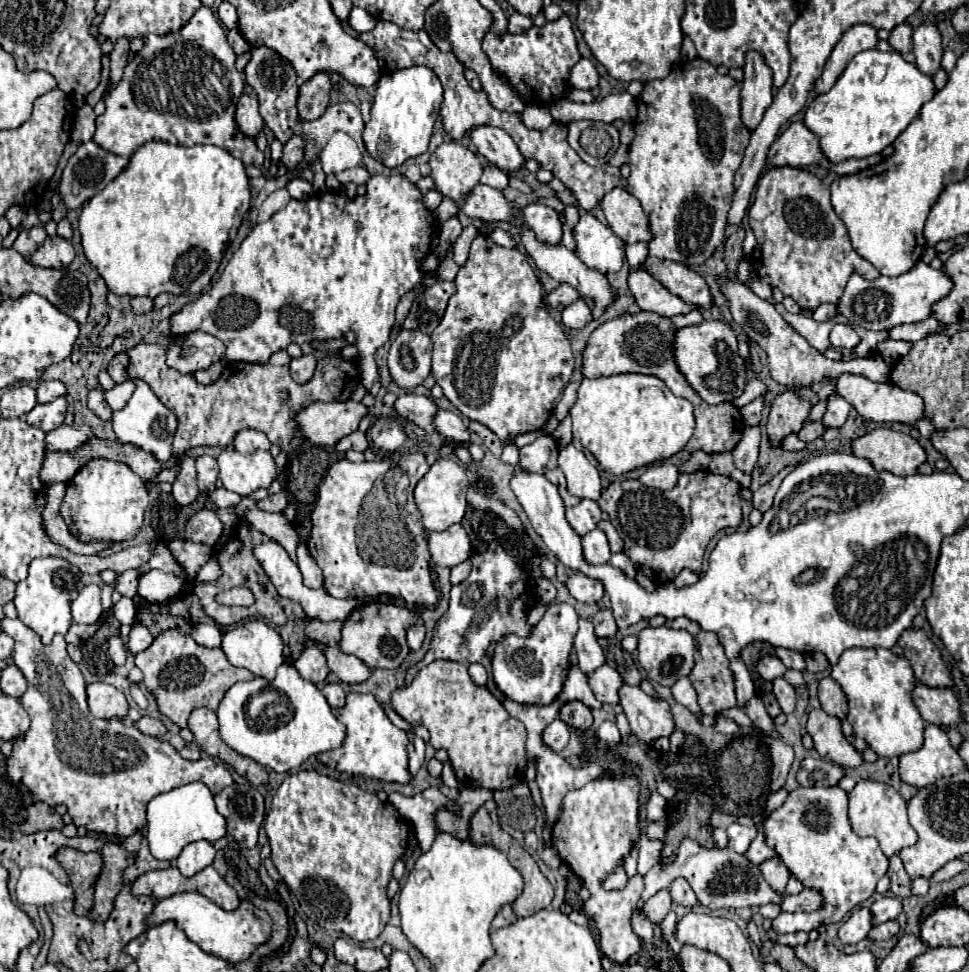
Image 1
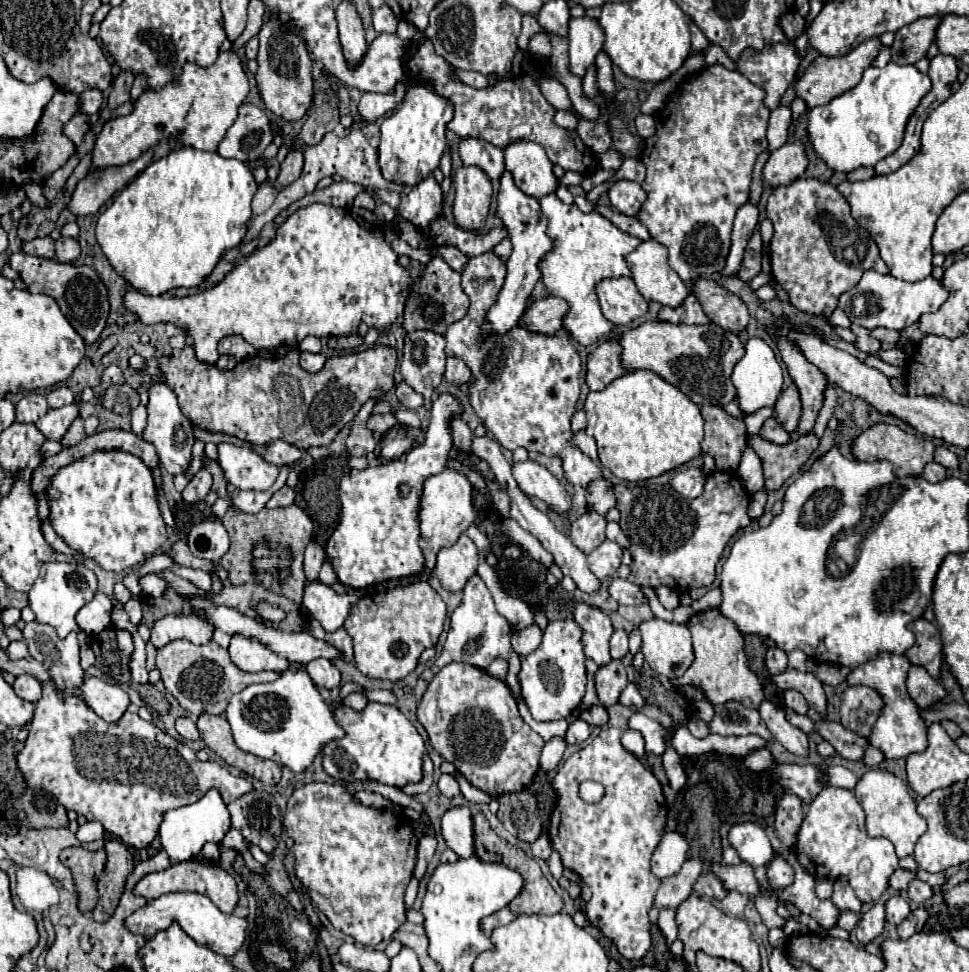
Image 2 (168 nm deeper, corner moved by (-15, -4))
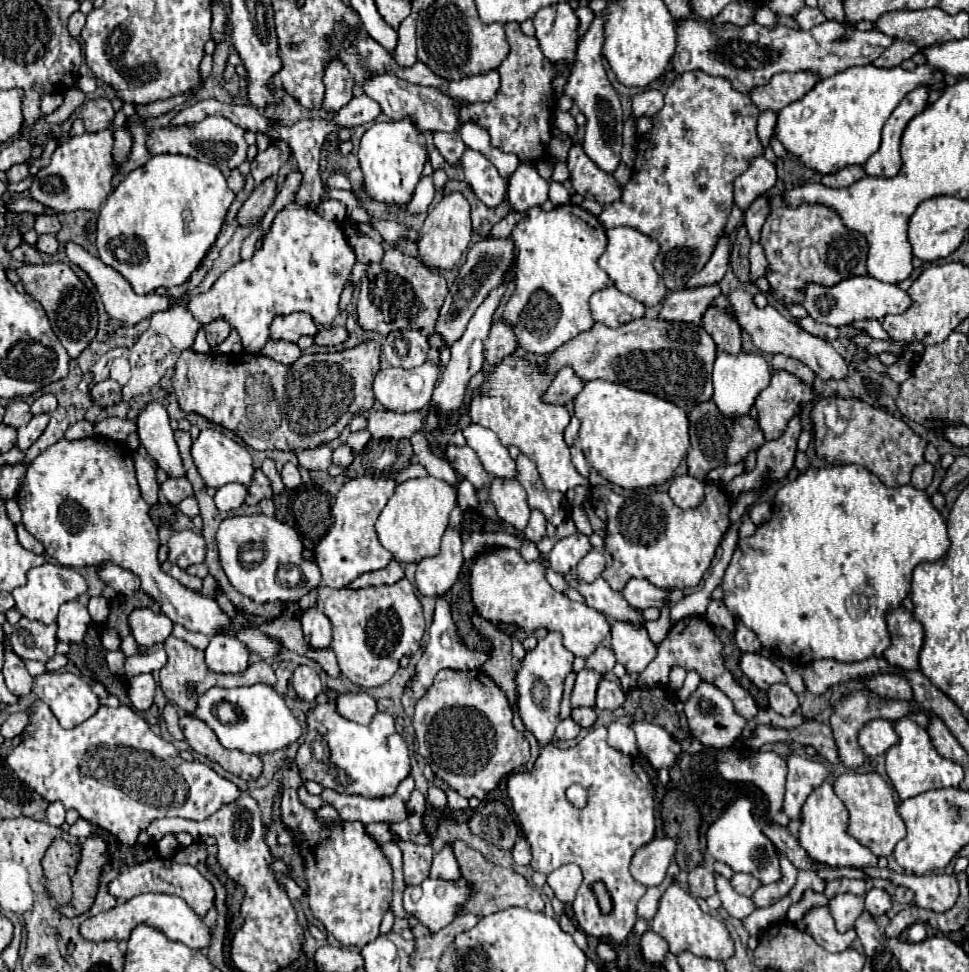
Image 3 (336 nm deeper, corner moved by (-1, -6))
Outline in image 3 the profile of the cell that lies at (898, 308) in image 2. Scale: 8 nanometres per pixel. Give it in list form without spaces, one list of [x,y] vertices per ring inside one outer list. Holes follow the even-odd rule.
[[[852,276],[832,288],[810,284],[806,288],[806,298],[802,306],[816,322],[824,322],[840,328],[856,320],[872,320],[872,318],[882,320],[888,314],[904,314],[912,306],[912,298],[898,284],[886,284],[872,276]]]

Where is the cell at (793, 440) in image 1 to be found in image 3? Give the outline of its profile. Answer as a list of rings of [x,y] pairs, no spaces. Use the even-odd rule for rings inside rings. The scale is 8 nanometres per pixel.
[[[712,400],[702,402],[694,406],[694,410],[688,414],[690,420],[690,452],[688,452],[688,474],[704,480],[710,470],[722,466],[722,464],[736,464],[742,458],[746,458],[746,452],[758,450],[766,438],[760,430],[758,422],[750,416],[742,416],[734,422],[726,420],[720,410],[714,406]]]

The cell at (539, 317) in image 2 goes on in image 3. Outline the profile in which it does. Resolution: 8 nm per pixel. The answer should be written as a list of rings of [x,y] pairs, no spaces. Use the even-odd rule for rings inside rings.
[[[496,322],[486,340],[486,362],[496,364],[502,356],[512,354],[518,348],[518,338],[514,338],[514,330],[504,322]]]

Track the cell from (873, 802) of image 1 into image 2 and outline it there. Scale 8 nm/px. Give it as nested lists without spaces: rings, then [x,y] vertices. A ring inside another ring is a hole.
[[[872,768],[854,786],[854,796],[866,812],[868,836],[888,838],[894,844],[898,858],[910,856],[914,852],[916,840],[926,832],[926,820],[916,812],[916,802],[908,794],[908,788],[904,786],[904,782],[894,774],[890,774],[888,770]]]

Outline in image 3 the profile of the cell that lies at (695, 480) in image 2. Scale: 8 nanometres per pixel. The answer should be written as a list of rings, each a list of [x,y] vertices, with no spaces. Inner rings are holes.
[[[688,474],[676,476],[668,488],[668,494],[676,506],[680,506],[682,510],[690,510],[702,502],[704,482],[694,476],[688,476]]]

